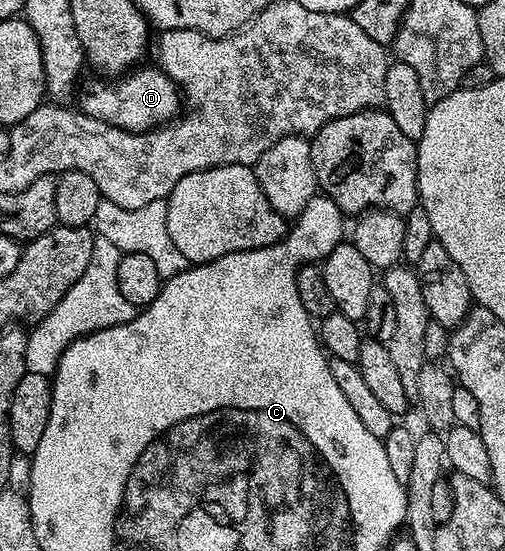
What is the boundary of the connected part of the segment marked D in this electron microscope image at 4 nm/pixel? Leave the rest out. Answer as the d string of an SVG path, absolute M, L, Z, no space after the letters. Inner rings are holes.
M157 66L143 67L123 77L92 77L96 79L88 80L85 78L78 87L79 110L83 114L114 125L123 131L150 131L153 127L172 122L182 111L179 87Z

